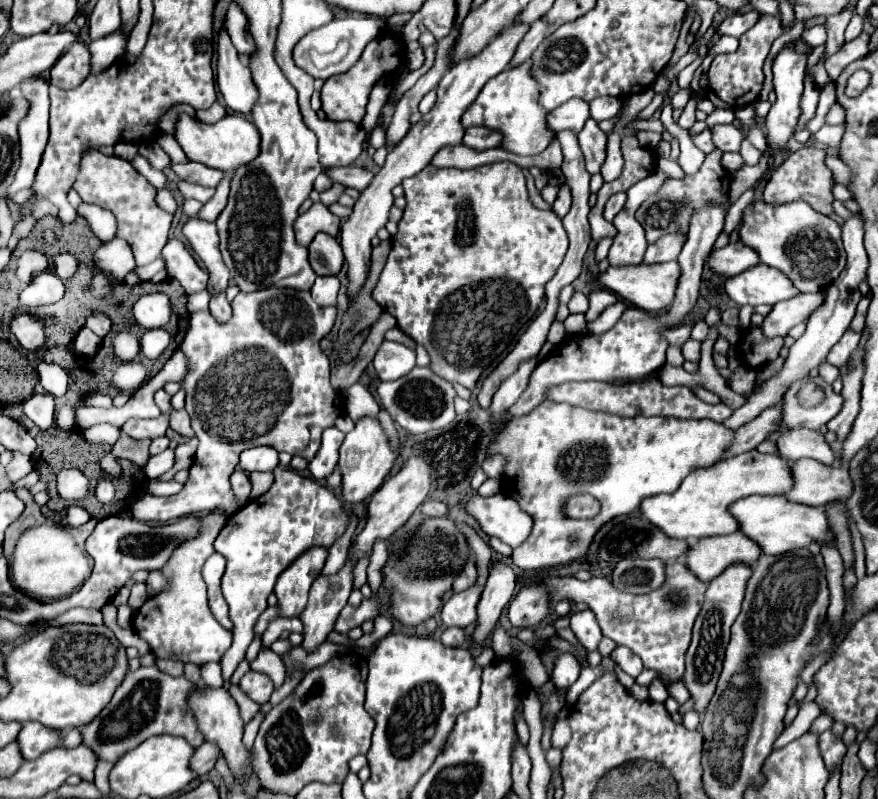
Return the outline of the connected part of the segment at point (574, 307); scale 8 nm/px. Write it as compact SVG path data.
M574 292L574 296L572 296L572 300L568 302L568 310L572 312L572 314L576 314L576 312L586 312L588 310L588 298L582 294L582 292Z

